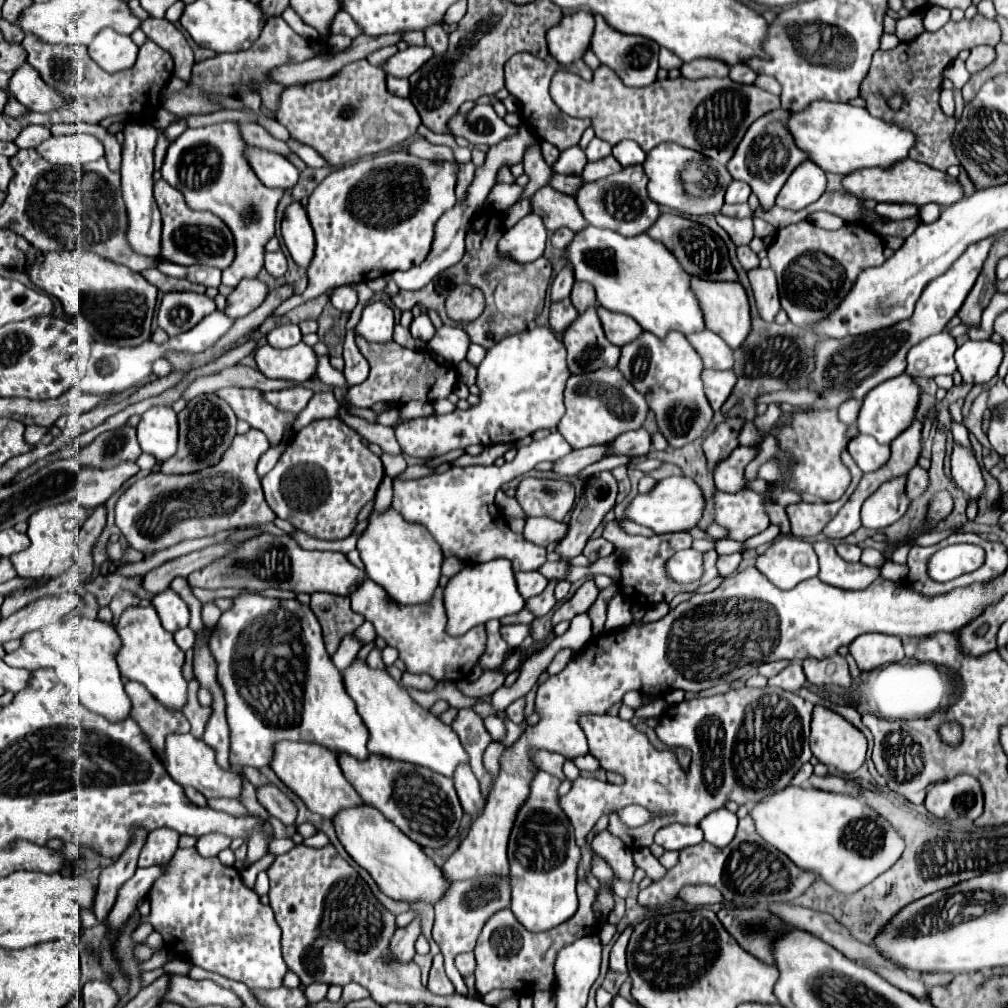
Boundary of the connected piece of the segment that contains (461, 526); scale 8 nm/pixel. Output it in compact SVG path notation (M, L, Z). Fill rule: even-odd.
M551 432L543 440L533 440L529 446L521 446L511 464L499 466L467 466L449 468L443 474L431 474L419 480L399 482L393 480L393 508L401 512L407 522L421 524L437 540L443 556L457 556L467 564L489 562L495 558L507 558L513 562L513 570L539 570L547 562L547 550L533 542L527 542L521 534L515 534L503 520L495 506L495 492L503 482L527 474L535 464L543 460L559 460L573 448L559 432Z

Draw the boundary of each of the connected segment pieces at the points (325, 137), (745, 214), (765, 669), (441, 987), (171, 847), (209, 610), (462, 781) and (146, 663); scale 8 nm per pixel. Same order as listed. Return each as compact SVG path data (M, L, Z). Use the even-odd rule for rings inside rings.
M367 60L349 62L331 78L285 88L275 112L277 112L277 116L275 116L277 122L289 130L293 140L299 140L299 142L315 148L335 168L355 162L361 156L377 154L377 152L389 150L393 146L399 146L401 142L405 142L409 138L409 134L415 136L415 130L421 124L419 112L415 110L413 102L409 98L393 96L387 90L385 72L381 72L381 68L377 68L377 66L371 66Z
M743 202L743 204L725 204L721 208L721 214L733 216L733 218L751 218L753 216L751 206L747 202Z
M779 660L779 662L769 662L769 664L761 664L759 668L757 668L757 674L761 674L761 676L767 676L767 678L771 678L771 676L775 676L777 672L781 672L783 668L787 666L787 662L783 660Z
M437 954L433 958L433 966L431 966L431 972L429 972L429 984L427 988L433 992L433 994L449 994L453 992L453 984L451 980L447 978L445 970L443 970L443 956Z
M171 828L149 832L145 846L139 854L139 866L155 866L169 862L177 850L177 842L179 842L179 834L173 832Z
M213 602L203 604L203 612L201 612L201 616L203 616L203 622L205 622L207 628L213 628L213 626L217 624L217 620L219 620L221 614L223 614L223 612L221 612Z
M457 768L453 782L455 782L455 790L459 794L459 800L461 800L465 814L469 814L471 818L481 816L485 810L485 798L481 794L479 780L471 772L471 768Z
M153 606L127 608L121 614L115 628L123 642L121 650L115 656L121 674L127 676L129 680L141 682L151 692L151 696L159 704L163 704L167 710L183 712L183 708L187 706L187 680L183 676L185 654L173 642L173 634L161 626L161 620L159 620L155 608Z

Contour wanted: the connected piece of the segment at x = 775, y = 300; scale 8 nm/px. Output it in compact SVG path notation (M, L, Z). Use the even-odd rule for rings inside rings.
M755 268L749 270L749 282L757 300L757 308L763 320L773 322L779 312L779 294L777 294L777 278L771 268Z

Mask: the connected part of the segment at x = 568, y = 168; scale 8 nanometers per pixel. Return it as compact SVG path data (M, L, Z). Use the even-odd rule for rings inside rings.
M573 146L569 150L563 150L557 158L557 162L551 166L557 174L569 174L569 176L581 176L583 168L587 164L585 152L579 146Z

